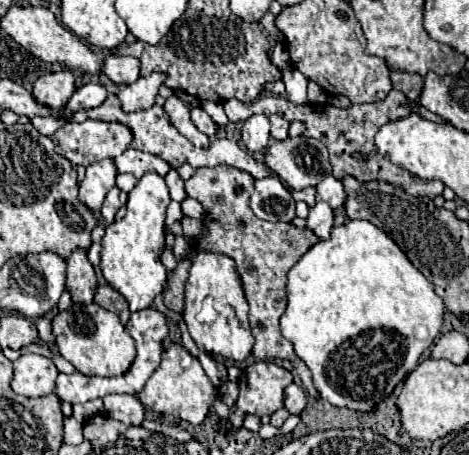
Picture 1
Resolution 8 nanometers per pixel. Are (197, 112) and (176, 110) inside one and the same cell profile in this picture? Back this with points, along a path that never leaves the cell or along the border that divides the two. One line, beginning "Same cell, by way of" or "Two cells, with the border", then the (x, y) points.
Two cells, with the border (190, 110), (193, 124), (203, 134), (206, 134), (211, 141)

